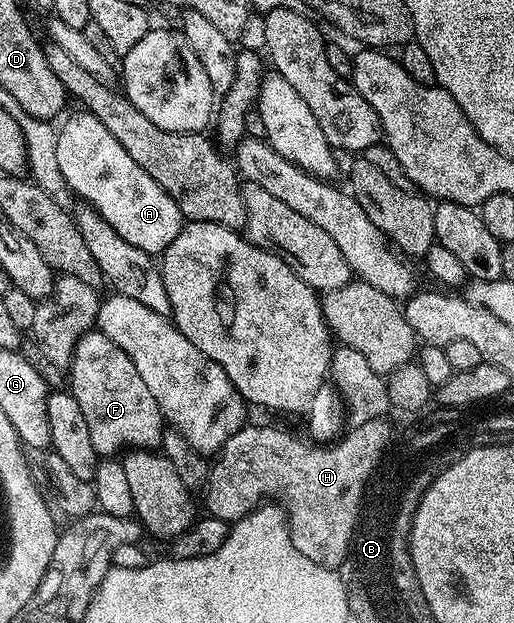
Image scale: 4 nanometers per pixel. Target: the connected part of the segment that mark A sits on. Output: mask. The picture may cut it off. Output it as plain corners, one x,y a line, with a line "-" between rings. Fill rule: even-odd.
79,110
76,116
69,117
63,125
60,123
57,129
58,165
61,166
62,177
74,195
80,201
83,199
82,203
90,206
125,242
129,242
129,246
152,254
164,252
169,242
177,238
185,223
185,217
181,214
177,202
173,202
170,194
161,190
161,186
157,186
157,182
153,182
153,178
149,178
149,174
145,174
145,170
141,170
141,166
137,166
133,158
129,158
125,146
121,146
121,142
117,142
117,138
113,138
113,134
105,130
105,126
101,126
93,113

